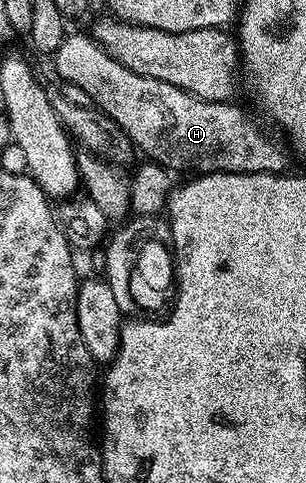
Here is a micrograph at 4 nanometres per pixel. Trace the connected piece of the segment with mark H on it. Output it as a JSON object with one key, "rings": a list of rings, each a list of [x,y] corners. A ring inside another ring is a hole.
{"rings":[[[66,33],[63,41],[53,51],[51,61],[62,83],[70,82],[83,88],[83,92],[87,92],[87,96],[90,97],[92,105],[111,118],[114,124],[129,137],[134,147],[140,153],[141,150],[145,153],[144,157],[148,161],[156,162],[170,172],[193,170],[189,172],[200,176],[279,174],[290,169],[290,151],[286,143],[276,142],[251,115],[244,114],[239,107],[229,102],[208,102],[191,96],[191,92],[183,92],[183,88],[175,88],[175,84],[167,84],[163,80],[151,80],[147,76],[139,76],[139,72],[131,72],[131,68],[123,68],[123,64],[116,62],[88,33]]]}

